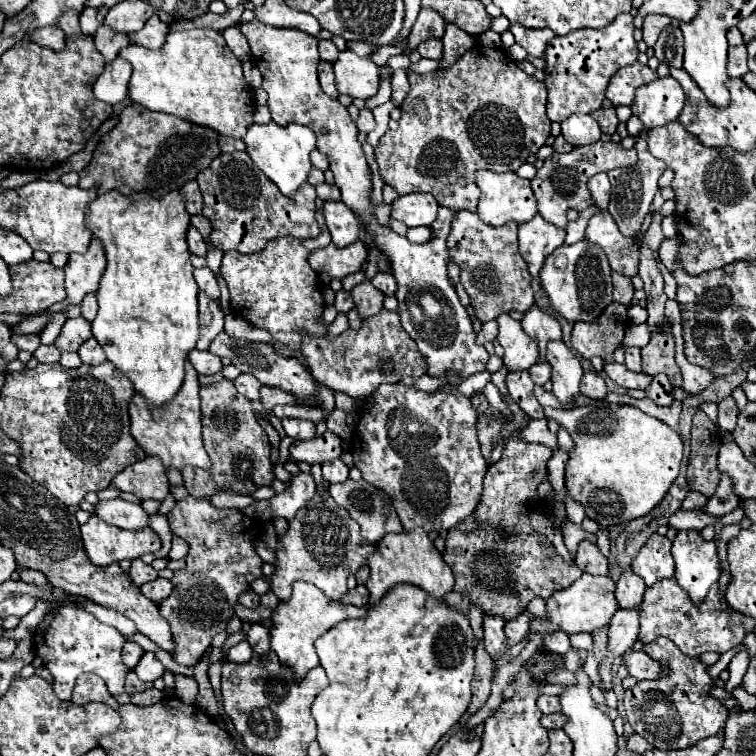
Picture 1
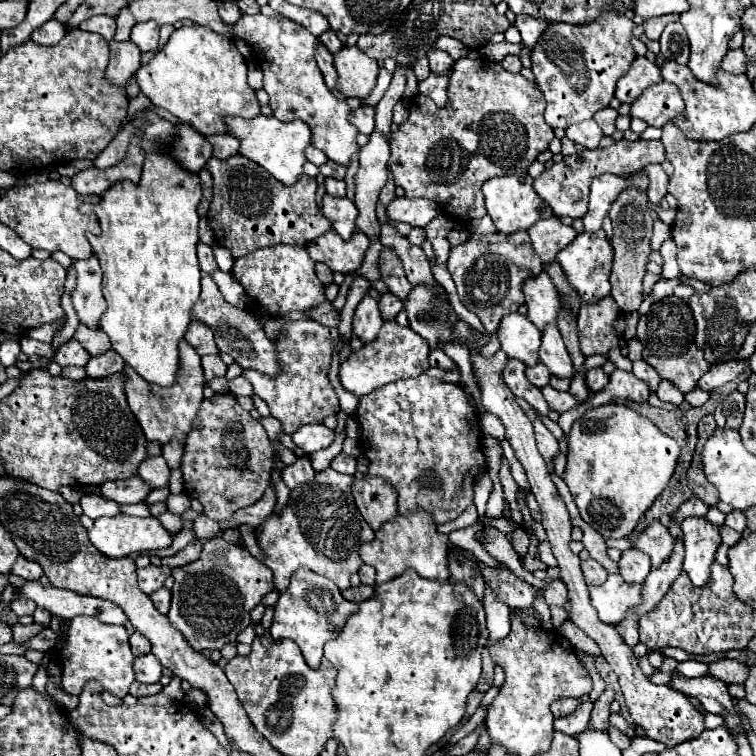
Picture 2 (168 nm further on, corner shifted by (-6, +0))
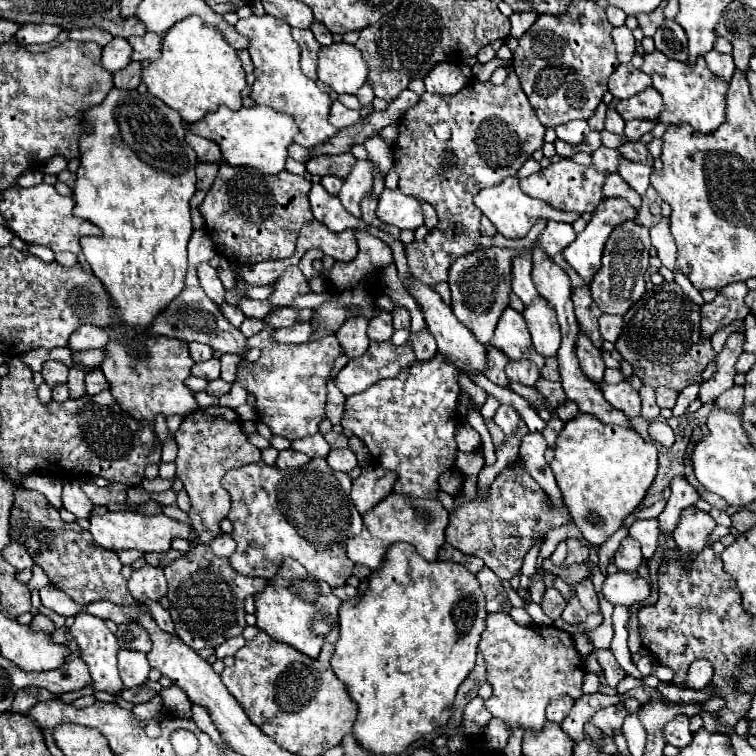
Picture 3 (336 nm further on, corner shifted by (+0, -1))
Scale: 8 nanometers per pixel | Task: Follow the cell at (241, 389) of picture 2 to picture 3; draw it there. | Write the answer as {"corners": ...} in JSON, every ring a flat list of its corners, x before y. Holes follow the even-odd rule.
{"corners":[[221,378,219,380,211,380,209,384,207,384,207,388,205,388,205,392,207,394,211,394,211,396,223,396,223,394,227,394,229,392,229,388,231,388,231,384,227,384,227,382,223,382]]}

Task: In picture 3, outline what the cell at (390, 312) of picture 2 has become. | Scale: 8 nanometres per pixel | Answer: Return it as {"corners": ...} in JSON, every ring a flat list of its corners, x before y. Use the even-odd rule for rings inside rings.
{"corners":[[385,310,379,316,375,316,369,322,369,328,367,328,369,340,373,340,373,342,387,342,387,340,391,340,391,334,393,334,391,320,393,320,391,314,385,312]]}

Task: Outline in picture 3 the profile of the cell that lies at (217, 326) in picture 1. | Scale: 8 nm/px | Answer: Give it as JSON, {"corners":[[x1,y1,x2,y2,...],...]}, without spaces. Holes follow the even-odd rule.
{"corners":[[199,342,189,344,189,350,191,350,191,358,195,362,203,362,203,360,209,360,213,356,213,350,207,348,207,346,203,346,203,344,199,344]]}

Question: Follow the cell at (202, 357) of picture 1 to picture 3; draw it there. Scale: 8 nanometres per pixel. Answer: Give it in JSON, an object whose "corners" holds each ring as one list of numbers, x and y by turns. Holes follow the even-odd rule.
{"corners":[[211,358,211,360,205,360,205,362,193,364,191,374,193,374,193,376,197,376,197,378,215,380,215,378,219,378,219,368,221,368,221,362,219,362,217,358]]}

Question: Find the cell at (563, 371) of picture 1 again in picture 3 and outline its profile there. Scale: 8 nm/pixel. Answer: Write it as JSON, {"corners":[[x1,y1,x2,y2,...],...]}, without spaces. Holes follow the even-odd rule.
{"corners":[[535,298,529,306,523,310,525,324,531,332,533,346,539,354,555,356,561,344,561,334,559,334,559,322,555,316,555,308,545,298]]}

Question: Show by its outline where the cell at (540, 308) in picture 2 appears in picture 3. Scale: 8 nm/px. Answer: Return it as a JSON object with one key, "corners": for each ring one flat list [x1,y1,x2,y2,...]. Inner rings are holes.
{"corners":[[531,252,517,254,513,258,513,292,523,300,523,304,531,304,537,294,531,280]]}

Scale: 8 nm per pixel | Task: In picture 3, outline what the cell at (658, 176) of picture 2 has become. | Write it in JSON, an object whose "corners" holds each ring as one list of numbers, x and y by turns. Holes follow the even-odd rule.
{"corners":[[623,142,621,154,631,162,641,162,641,164,649,164,653,167,653,156,649,154,645,142]]}

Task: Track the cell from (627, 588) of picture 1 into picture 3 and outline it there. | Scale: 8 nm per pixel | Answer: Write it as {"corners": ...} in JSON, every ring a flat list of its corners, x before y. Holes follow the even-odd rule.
{"corners":[[631,536,623,538,621,540,621,546,615,554,615,566,623,572,637,572,639,564,641,564,643,556,641,556,641,548,639,548,639,542,633,540]]}

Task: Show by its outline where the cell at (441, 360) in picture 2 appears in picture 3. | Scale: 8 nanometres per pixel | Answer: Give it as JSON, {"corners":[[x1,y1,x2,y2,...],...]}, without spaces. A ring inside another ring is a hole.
{"corners":[[421,330,417,334,411,334,409,340,407,340,407,344,413,346,413,352,415,352,417,360,429,360,437,352,435,338,431,336,429,330]]}

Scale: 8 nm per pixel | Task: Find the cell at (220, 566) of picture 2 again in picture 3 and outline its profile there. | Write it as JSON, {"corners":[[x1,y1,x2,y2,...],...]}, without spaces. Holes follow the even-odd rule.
{"corners":[[209,546,189,548,187,554,163,568,169,582,169,602,171,618,175,622,177,636,193,650,217,648,227,638,241,636,245,624,245,596,263,592,267,586,265,578,247,578,231,572,227,558,219,558]]}

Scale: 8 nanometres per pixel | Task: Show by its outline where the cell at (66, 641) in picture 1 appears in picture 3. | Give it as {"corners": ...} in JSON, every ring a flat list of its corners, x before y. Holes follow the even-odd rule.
{"corners":[[85,612,75,618,69,632,79,644,81,660,89,666,93,688,105,690,109,694,119,694,123,690,123,682,119,680,117,670,119,644,113,632,105,626,105,622]]}

